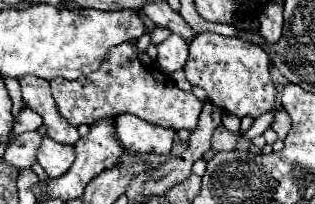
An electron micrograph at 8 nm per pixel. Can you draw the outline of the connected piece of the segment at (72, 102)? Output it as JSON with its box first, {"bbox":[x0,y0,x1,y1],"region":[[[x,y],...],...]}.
{"bbox":[51,43,203,131],"region":[[[121,43],[119,47],[113,47],[111,55],[103,61],[103,65],[95,73],[79,77],[75,81],[53,79],[51,89],[59,113],[75,127],[131,113],[139,119],[145,119],[161,127],[173,127],[175,131],[179,129],[193,131],[197,127],[197,119],[203,109],[203,103],[193,93],[181,91],[167,73],[143,65],[137,59],[135,47],[131,43]]]}

